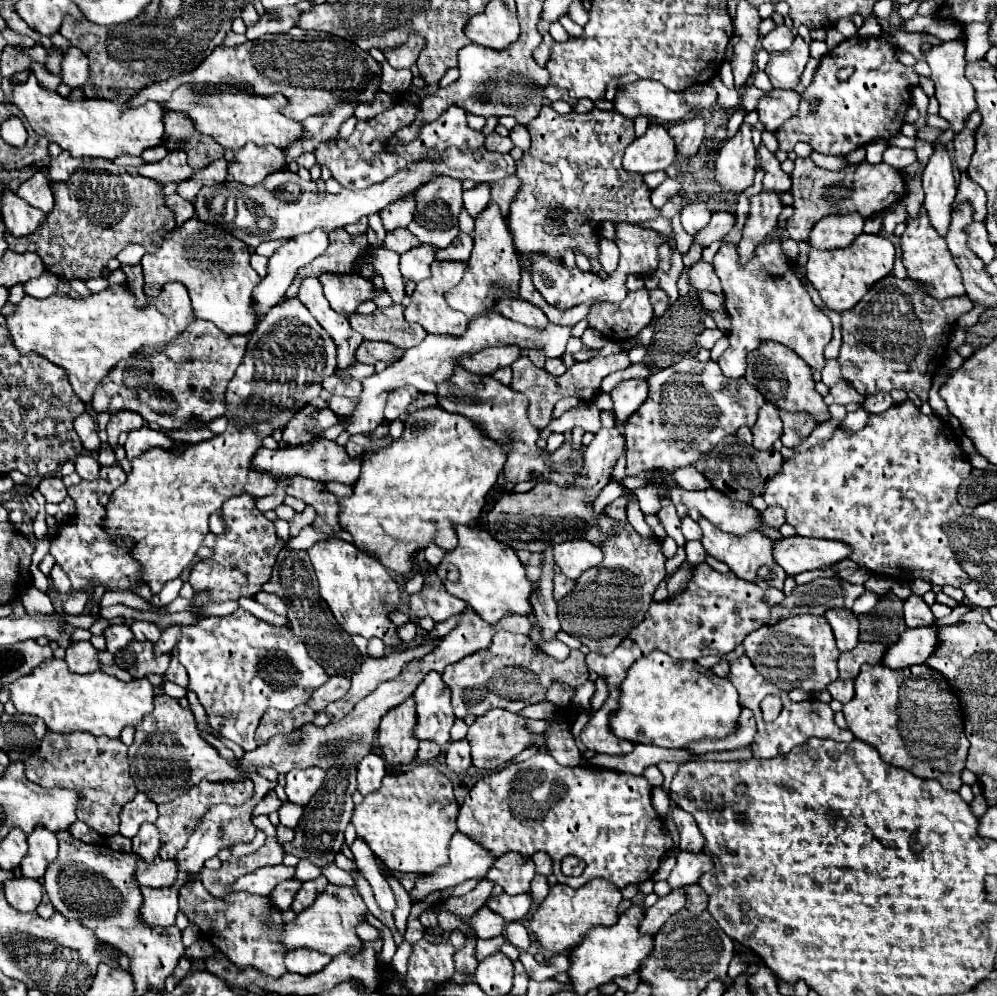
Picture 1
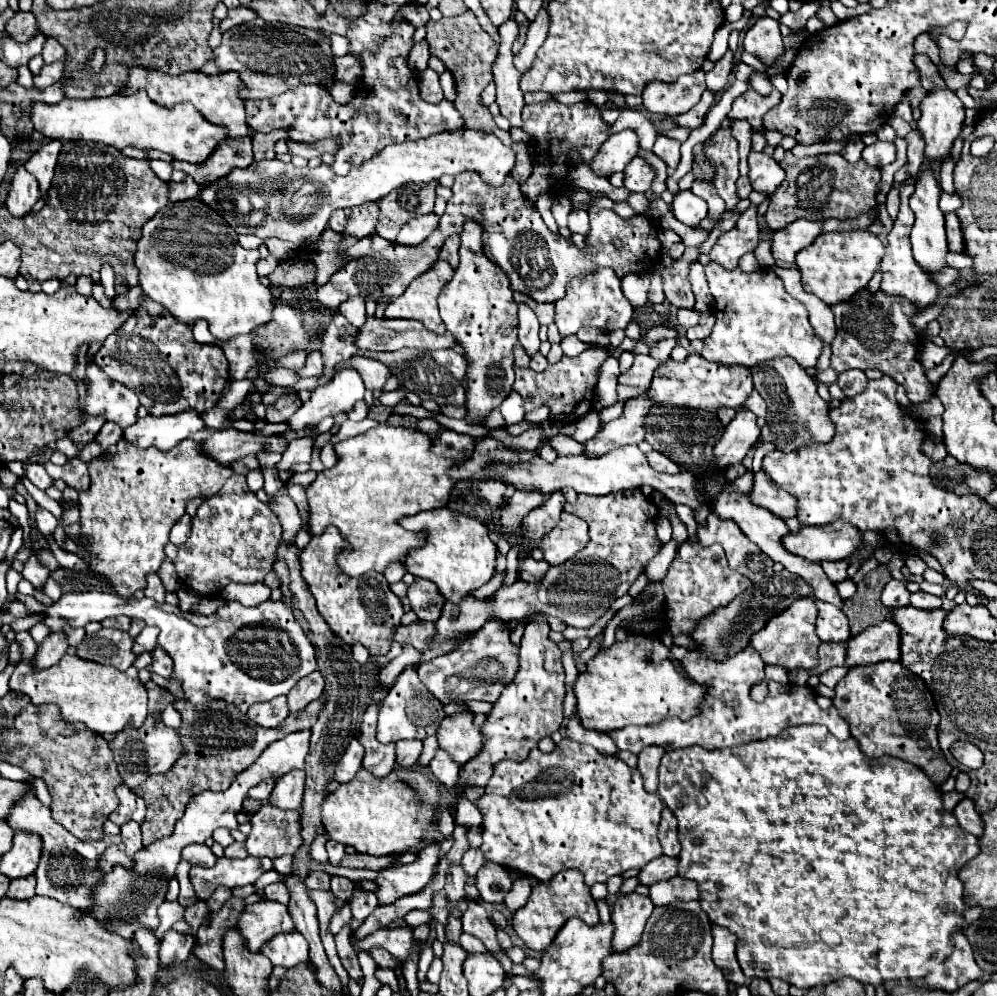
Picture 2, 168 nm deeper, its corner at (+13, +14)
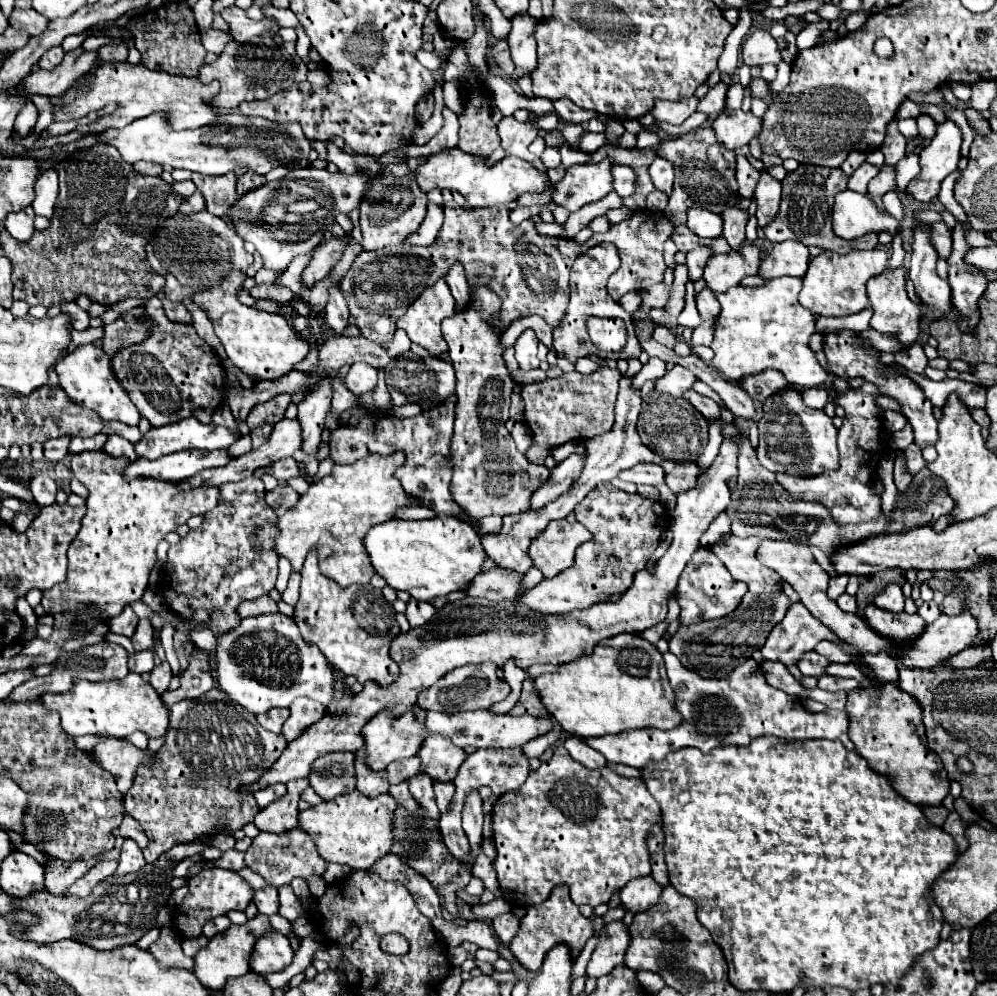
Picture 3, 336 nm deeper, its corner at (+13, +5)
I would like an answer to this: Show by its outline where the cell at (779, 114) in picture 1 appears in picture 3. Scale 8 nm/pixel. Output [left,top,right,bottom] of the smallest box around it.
[711,109,761,149]

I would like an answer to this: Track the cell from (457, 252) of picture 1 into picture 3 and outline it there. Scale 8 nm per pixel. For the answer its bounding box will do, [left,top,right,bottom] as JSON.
[445,265,469,311]

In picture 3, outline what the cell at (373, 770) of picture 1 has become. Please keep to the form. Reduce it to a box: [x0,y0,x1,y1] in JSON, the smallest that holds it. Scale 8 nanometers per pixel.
[309,751,355,801]

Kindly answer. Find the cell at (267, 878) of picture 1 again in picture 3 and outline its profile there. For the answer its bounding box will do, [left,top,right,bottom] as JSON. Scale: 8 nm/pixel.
[173,869,253,939]

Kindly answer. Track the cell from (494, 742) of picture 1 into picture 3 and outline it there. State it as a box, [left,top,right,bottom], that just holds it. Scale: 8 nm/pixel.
[417,735,465,783]

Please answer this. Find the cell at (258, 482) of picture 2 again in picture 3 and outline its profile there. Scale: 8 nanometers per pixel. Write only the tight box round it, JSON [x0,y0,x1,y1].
[254,457,299,479]

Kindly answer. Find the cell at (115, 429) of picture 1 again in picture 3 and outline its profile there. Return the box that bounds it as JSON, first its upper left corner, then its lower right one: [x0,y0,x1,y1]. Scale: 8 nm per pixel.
[57,343,139,425]

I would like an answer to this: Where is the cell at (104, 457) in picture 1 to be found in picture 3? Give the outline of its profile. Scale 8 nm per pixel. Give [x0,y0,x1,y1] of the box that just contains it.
[103,435,137,461]

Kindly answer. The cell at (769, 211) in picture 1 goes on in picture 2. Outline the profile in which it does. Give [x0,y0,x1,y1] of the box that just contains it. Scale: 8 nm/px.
[709,206,759,270]

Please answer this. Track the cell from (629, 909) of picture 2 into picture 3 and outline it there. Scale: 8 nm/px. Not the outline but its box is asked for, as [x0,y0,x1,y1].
[587,921,631,979]

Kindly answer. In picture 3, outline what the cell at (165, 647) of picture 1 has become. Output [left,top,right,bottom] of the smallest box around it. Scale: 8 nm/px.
[129,649,155,673]

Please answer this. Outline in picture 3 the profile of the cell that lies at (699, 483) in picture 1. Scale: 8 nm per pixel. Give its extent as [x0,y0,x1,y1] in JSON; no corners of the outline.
[621,463,665,485]

